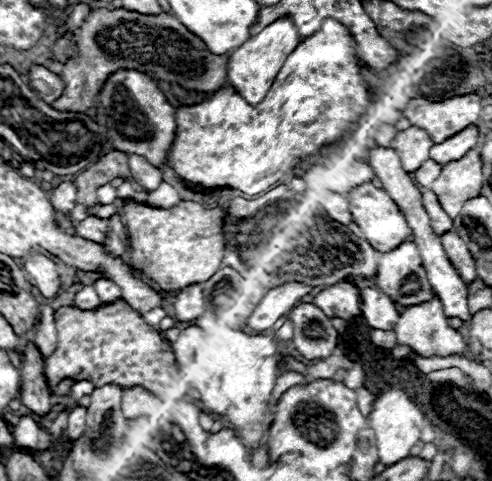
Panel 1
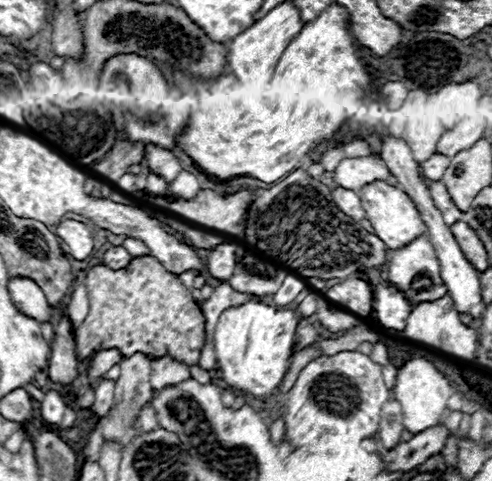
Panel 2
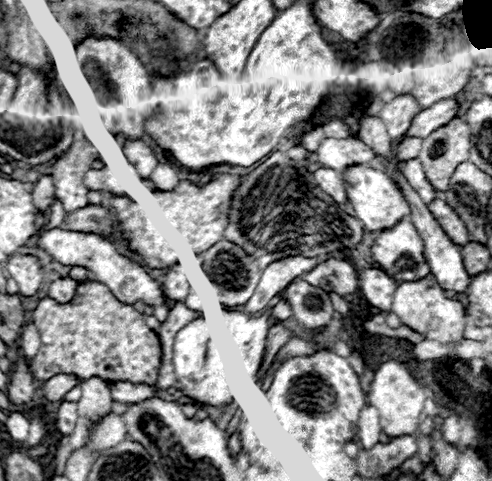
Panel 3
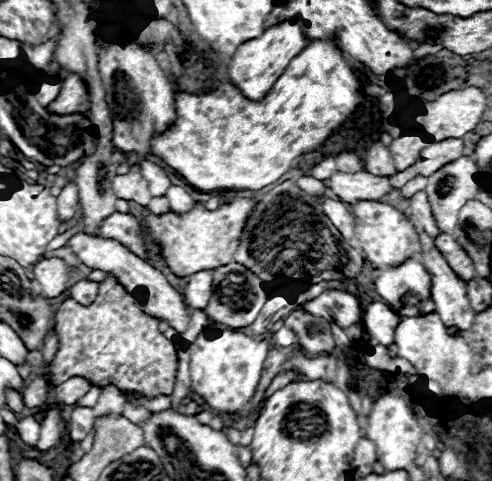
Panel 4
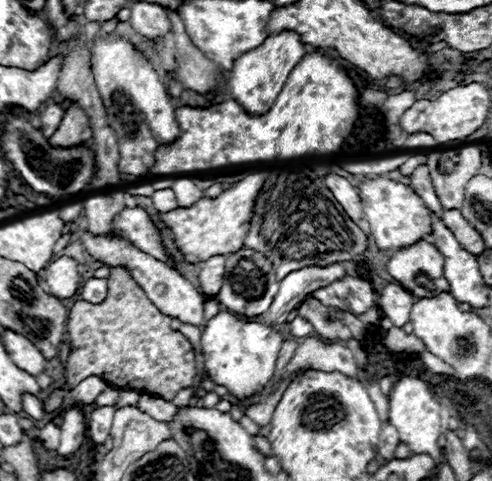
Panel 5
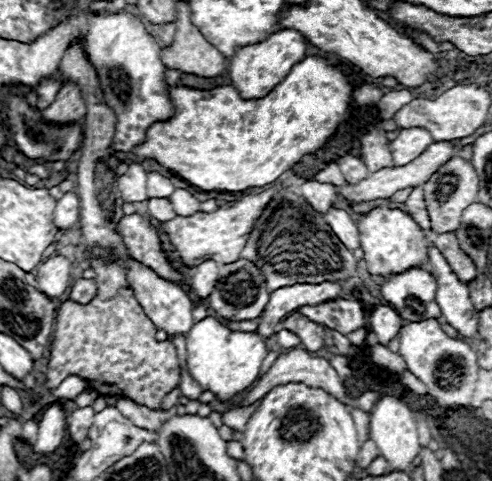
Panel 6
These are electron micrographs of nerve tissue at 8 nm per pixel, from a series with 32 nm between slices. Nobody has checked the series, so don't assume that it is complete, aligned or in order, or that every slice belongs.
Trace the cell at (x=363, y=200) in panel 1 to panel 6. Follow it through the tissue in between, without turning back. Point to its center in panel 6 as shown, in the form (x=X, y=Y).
(x=393, y=243)

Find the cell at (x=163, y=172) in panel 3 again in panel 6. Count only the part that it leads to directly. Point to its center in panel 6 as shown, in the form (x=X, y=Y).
(x=185, y=204)

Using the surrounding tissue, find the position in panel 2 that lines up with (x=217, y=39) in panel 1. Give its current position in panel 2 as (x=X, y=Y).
(x=219, y=24)

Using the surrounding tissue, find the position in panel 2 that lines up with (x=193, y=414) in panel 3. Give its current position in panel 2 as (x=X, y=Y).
(x=232, y=399)

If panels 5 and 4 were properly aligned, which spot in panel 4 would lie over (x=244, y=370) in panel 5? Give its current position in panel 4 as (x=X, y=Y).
(x=227, y=379)

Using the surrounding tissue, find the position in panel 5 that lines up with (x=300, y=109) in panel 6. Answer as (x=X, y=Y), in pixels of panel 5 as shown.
(x=305, y=125)

